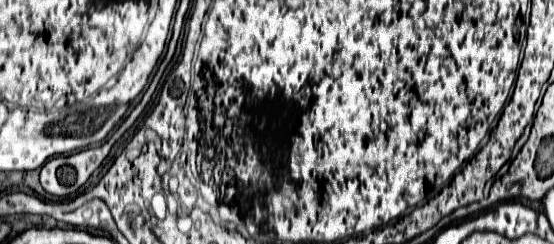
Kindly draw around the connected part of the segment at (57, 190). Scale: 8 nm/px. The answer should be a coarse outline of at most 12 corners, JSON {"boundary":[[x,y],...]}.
{"boundary":[[116,137],[100,147],[50,159],[40,171],[44,191],[66,197],[108,157]]}

